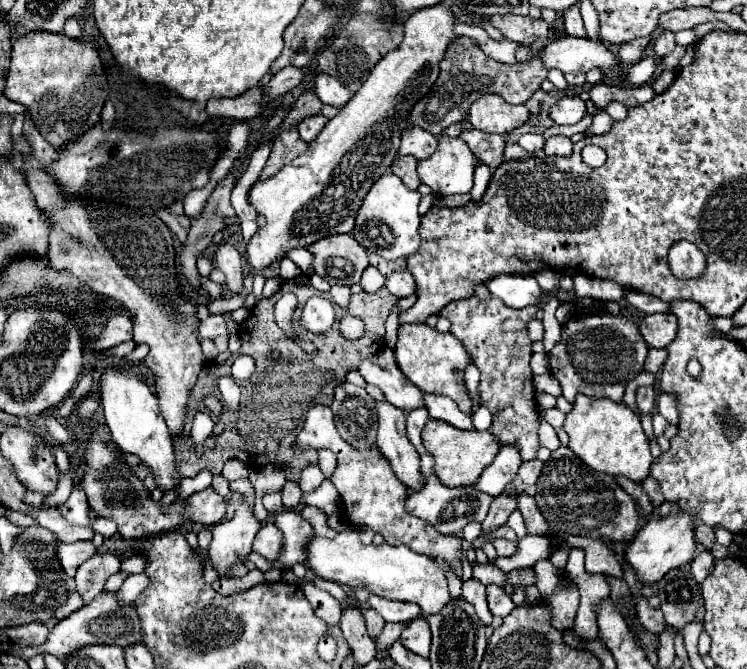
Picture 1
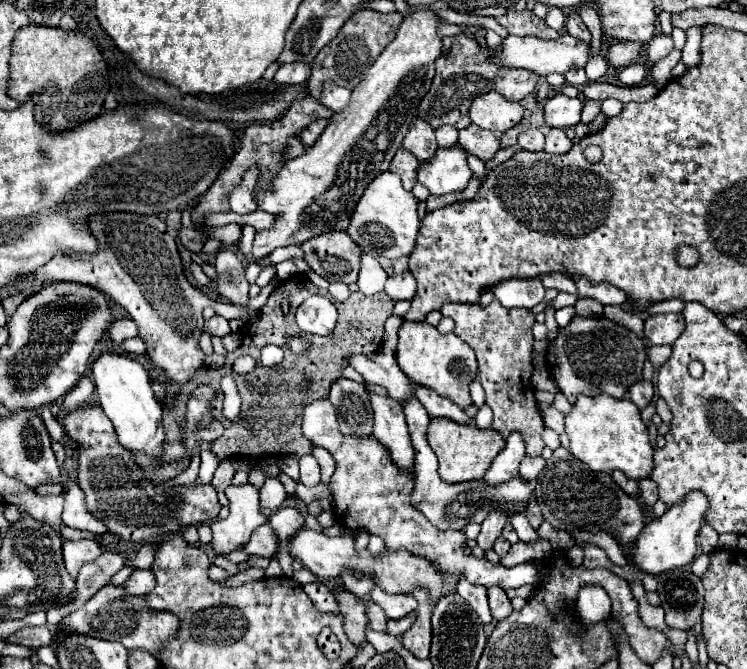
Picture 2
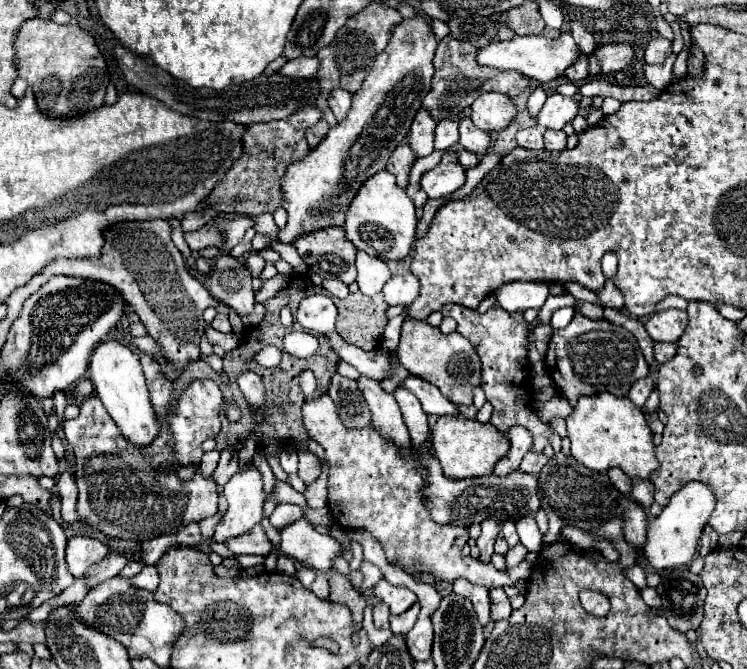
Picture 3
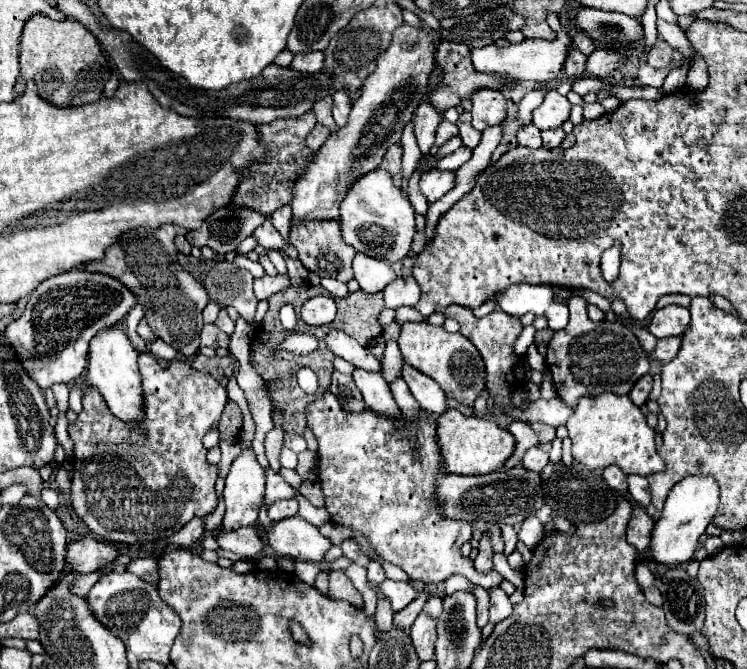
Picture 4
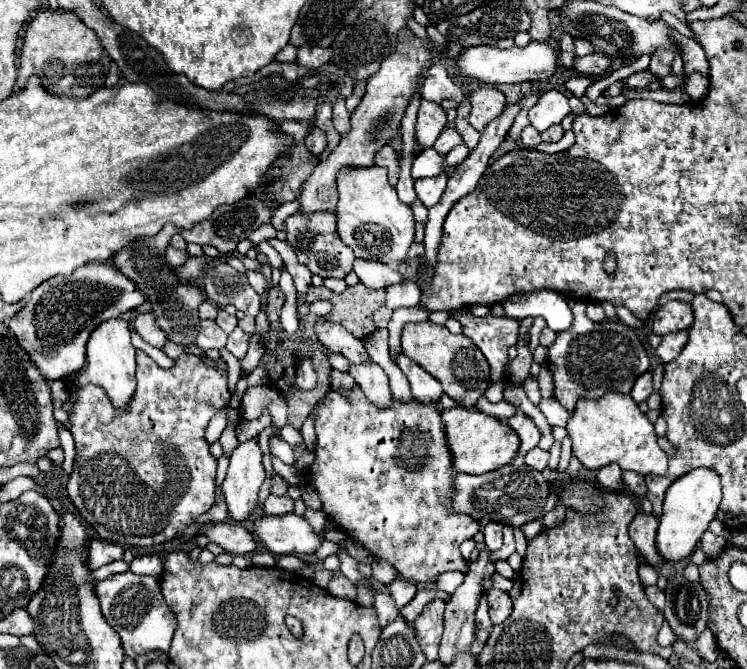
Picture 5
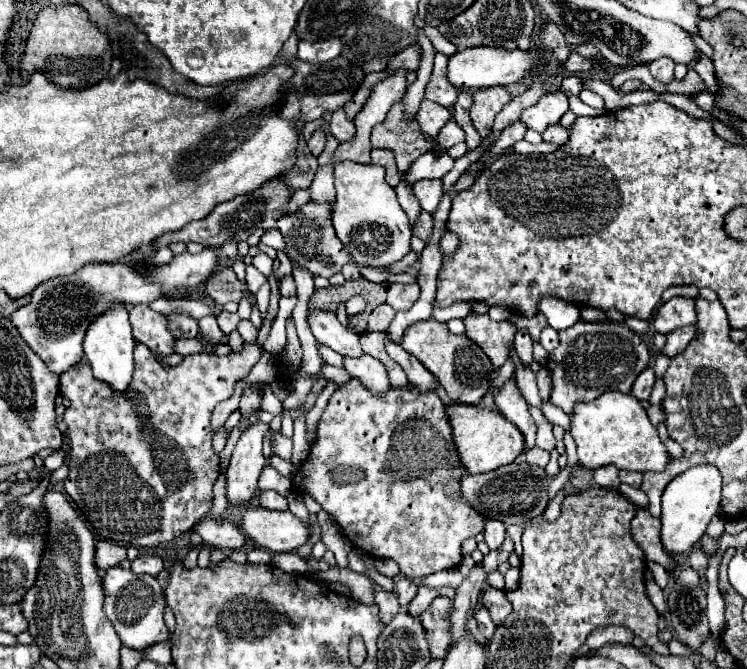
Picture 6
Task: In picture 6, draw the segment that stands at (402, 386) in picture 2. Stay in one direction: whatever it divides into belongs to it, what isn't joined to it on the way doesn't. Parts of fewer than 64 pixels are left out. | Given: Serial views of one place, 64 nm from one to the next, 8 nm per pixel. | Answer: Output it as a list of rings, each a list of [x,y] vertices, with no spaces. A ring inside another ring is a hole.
[[[330,310],[308,312],[308,326],[320,344],[330,346],[338,354],[342,354],[342,356],[360,356],[362,354],[358,334],[348,332],[336,318],[336,312],[330,312]]]

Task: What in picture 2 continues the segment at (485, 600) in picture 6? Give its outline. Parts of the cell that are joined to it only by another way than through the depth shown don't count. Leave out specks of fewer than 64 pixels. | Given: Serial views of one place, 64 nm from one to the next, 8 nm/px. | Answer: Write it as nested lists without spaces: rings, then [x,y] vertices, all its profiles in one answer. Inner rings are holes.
[[[498,586],[488,588],[488,602],[490,602],[490,610],[492,610],[494,620],[504,620],[512,614],[512,604],[502,588],[498,588]]]

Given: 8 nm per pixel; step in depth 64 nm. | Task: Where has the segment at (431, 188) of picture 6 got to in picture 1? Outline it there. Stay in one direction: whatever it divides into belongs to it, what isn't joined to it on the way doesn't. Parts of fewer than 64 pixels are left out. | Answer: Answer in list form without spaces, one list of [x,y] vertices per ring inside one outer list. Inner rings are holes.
[[[440,138],[436,152],[418,162],[418,176],[434,194],[466,194],[472,190],[476,156],[458,138]]]

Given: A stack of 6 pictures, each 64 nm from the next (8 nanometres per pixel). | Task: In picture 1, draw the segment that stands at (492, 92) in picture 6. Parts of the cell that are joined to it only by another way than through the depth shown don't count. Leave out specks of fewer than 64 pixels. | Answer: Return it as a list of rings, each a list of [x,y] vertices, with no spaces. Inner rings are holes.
[[[484,94],[476,100],[468,112],[468,120],[474,128],[484,132],[506,134],[522,126],[528,120],[526,106],[512,106],[504,98],[494,94]]]

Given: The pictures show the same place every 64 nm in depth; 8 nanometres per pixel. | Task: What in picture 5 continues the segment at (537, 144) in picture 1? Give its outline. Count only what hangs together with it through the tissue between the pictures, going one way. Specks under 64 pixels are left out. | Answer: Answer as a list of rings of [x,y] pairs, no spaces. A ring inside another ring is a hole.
[[[526,126],[526,128],[524,128],[524,132],[522,132],[520,142],[522,142],[522,144],[526,144],[526,146],[530,146],[530,148],[534,148],[536,144],[540,144],[540,142],[542,142],[542,138],[540,138],[540,134],[538,134],[532,126]]]

